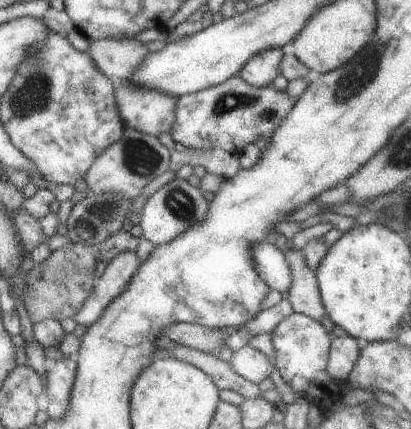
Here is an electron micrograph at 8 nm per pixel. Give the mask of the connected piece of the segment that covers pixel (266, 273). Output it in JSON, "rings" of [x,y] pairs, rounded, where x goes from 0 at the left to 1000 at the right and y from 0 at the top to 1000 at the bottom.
{"rings":[[[623,562],[608,573],[628,643],[647,667],[679,681],[701,678],[710,653],[684,573],[652,562]]]}

